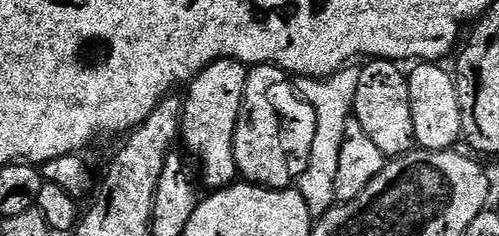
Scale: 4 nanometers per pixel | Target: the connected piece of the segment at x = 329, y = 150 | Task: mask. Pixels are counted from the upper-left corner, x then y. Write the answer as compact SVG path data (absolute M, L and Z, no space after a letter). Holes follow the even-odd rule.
M348 63L328 77L294 78L295 89L308 101L315 112L315 134L311 144L311 154L307 156L307 166L297 178L299 194L305 199L313 215L322 215L336 204L335 180L337 179L337 162L341 159L341 143L345 139L345 127L352 120L359 82L359 69ZM335 101L340 101L347 109L331 109Z

